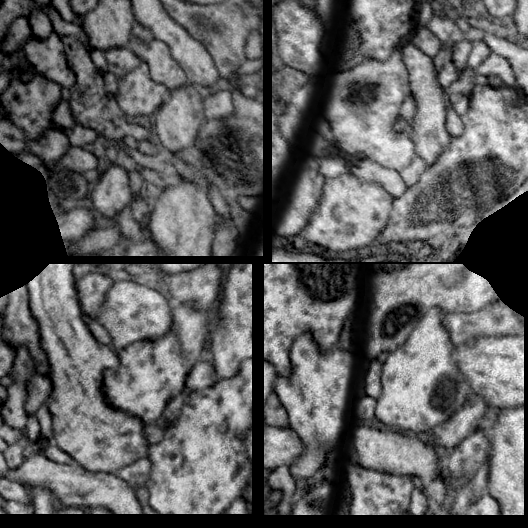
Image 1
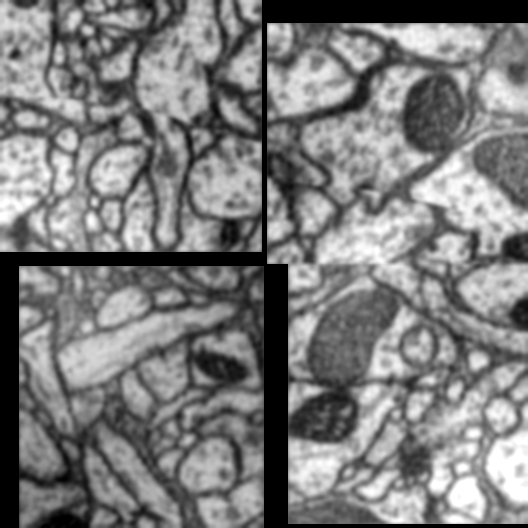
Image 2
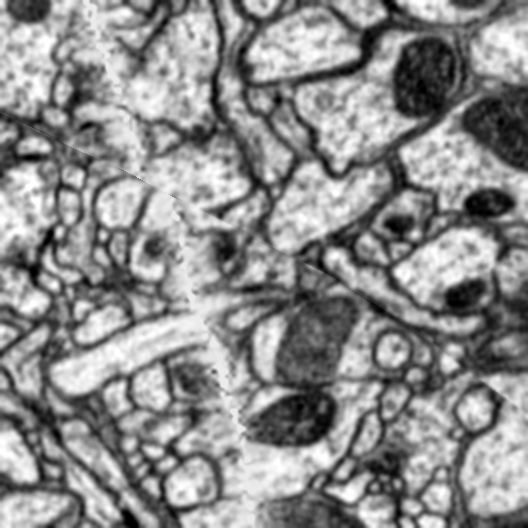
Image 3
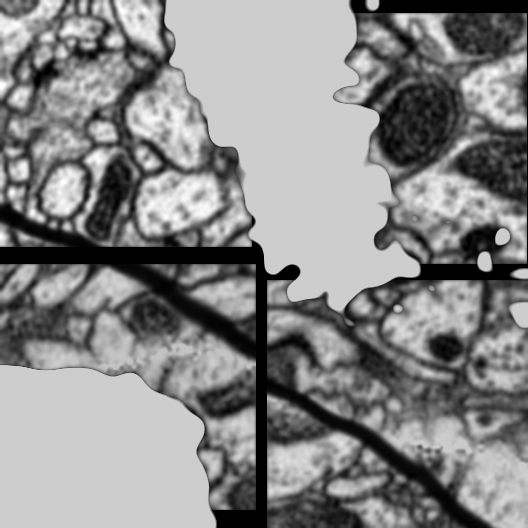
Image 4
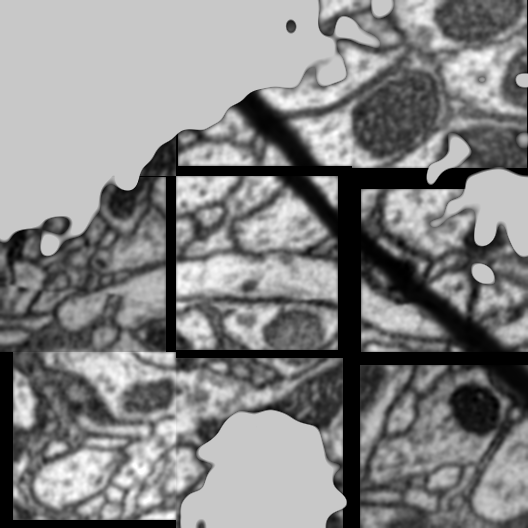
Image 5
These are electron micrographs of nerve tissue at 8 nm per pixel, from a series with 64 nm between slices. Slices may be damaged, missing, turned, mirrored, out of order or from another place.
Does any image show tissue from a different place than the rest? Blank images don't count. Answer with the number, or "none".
none

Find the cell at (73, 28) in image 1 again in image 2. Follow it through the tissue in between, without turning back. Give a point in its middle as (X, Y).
(22, 36)

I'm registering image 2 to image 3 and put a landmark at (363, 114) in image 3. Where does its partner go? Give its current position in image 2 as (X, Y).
(368, 153)

